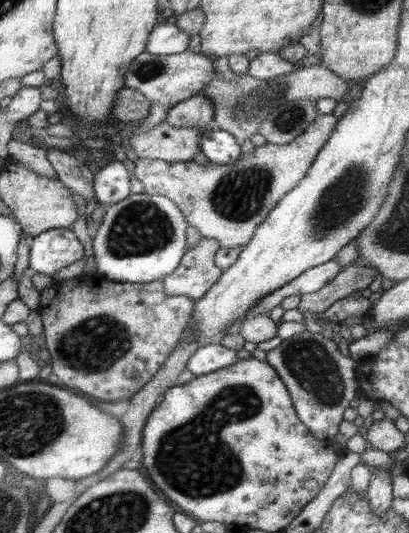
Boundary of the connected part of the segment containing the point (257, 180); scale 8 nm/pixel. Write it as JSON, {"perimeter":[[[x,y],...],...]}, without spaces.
{"perimeter":[[[317,114],[316,119],[294,140],[288,144],[278,145],[266,143],[264,146],[252,148],[248,156],[240,156],[232,164],[212,164],[209,161],[204,165],[194,161],[178,161],[169,163],[165,160],[137,158],[133,161],[133,174],[136,180],[144,187],[148,195],[164,196],[174,203],[182,213],[189,226],[194,227],[202,237],[216,239],[218,246],[224,248],[244,248],[252,239],[258,224],[266,219],[266,215],[280,201],[280,198],[296,187],[296,184],[306,176],[308,167],[312,164],[318,151],[333,132],[337,119],[331,114]]]}

